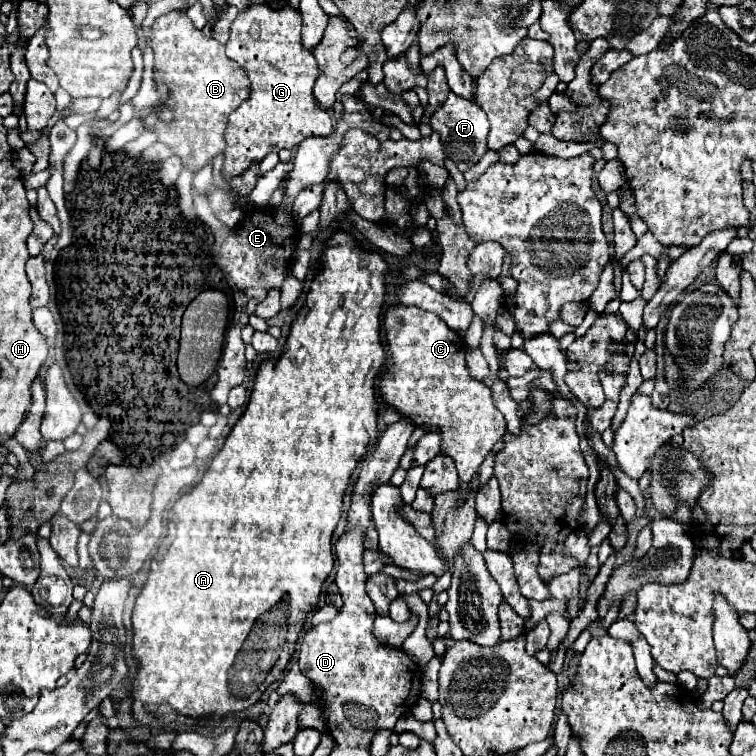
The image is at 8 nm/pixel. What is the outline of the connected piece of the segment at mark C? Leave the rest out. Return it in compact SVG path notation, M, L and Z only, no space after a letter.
M402 303L392 305L384 315L384 331L386 331L388 351L390 351L390 363L386 371L382 373L382 379L378 385L380 397L390 407L394 407L402 417L408 417L416 427L426 425L428 431L440 431L442 435L440 453L448 455L454 461L460 483L462 485L470 483L470 479L474 477L474 473L478 471L486 455L492 451L494 443L502 439L506 421L504 421L504 415L494 407L490 389L468 373L466 359L464 359L468 345L438 315L428 313L414 305L402 305Z

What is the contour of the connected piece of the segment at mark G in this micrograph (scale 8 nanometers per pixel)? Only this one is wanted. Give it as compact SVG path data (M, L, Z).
M250 5L238 15L238 19L232 25L230 41L226 43L226 55L234 59L248 73L248 79L252 81L252 91L250 97L230 115L230 123L226 131L228 147L224 153L224 169L222 169L222 175L226 179L242 175L246 169L250 169L254 163L260 163L272 151L280 151L280 149L292 151L306 137L330 135L334 131L328 111L320 111L316 107L312 87L318 77L318 67L312 51L306 51L302 47L300 29L302 29L300 11L294 11L290 7L274 11L268 5Z

